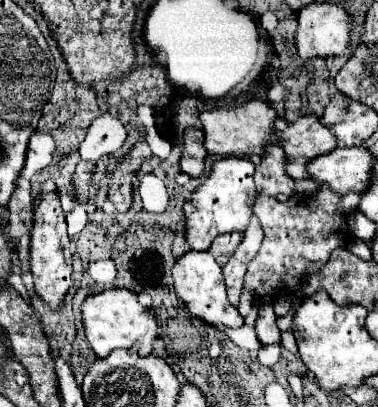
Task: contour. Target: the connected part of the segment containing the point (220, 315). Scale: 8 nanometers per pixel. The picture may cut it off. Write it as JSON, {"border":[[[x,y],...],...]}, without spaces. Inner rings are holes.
{"border":[[[225,233],[213,241],[211,249],[189,251],[183,257],[179,257],[177,263],[173,265],[173,287],[175,287],[177,297],[187,303],[189,311],[195,317],[201,317],[209,325],[217,325],[217,327],[243,327],[245,325],[245,319],[241,317],[237,307],[233,307],[229,303],[223,269],[217,263],[219,255],[233,255],[233,251],[241,243],[241,239],[243,239],[243,233]]]}

